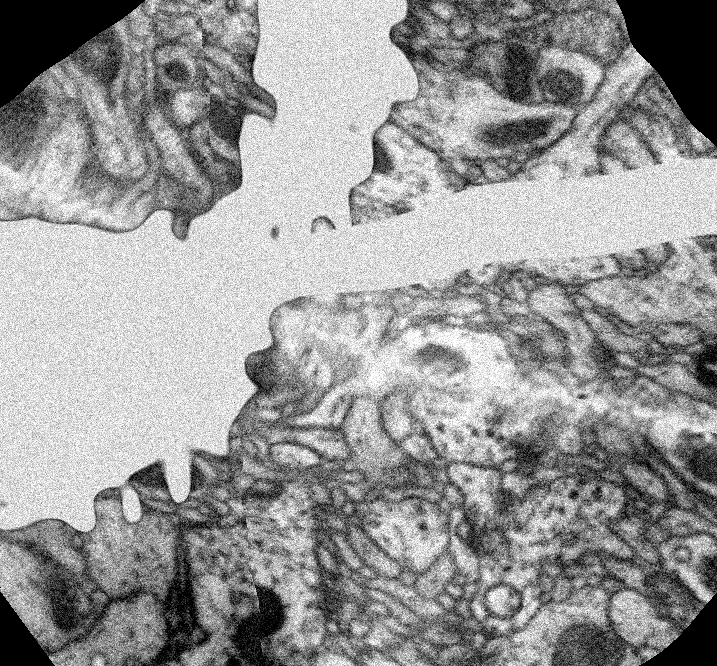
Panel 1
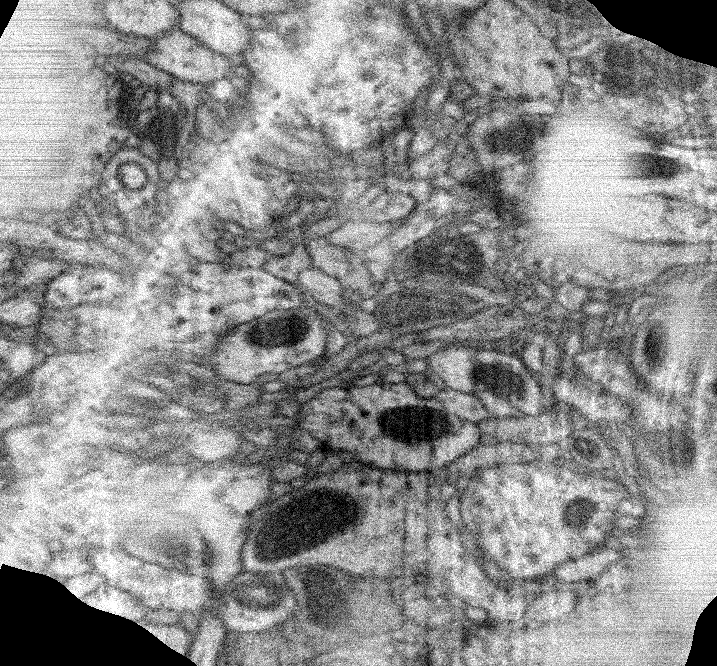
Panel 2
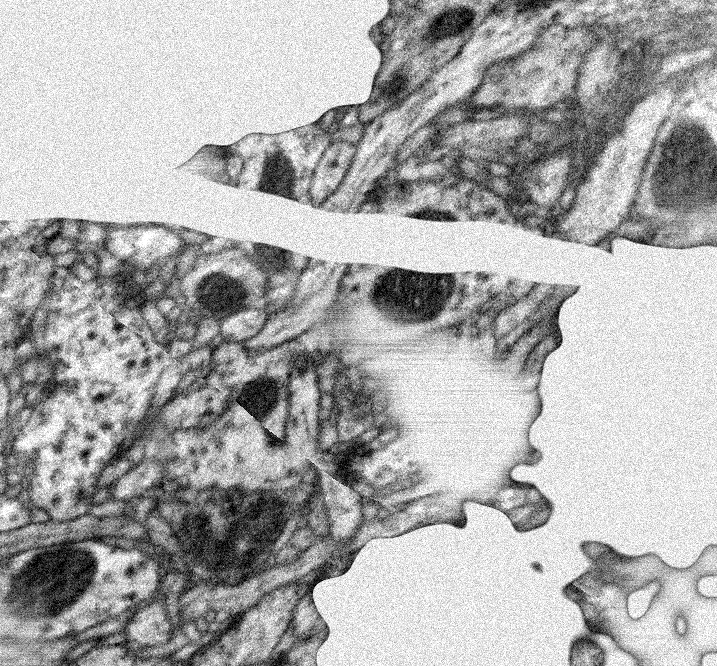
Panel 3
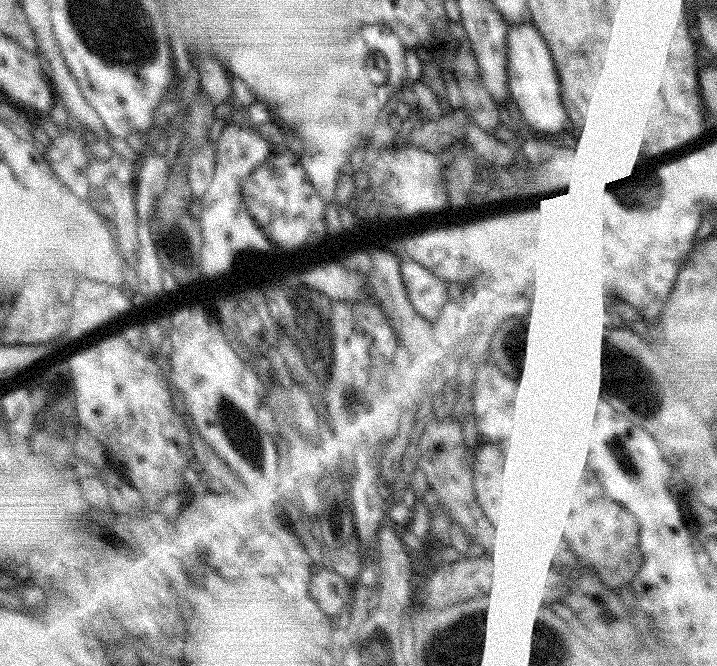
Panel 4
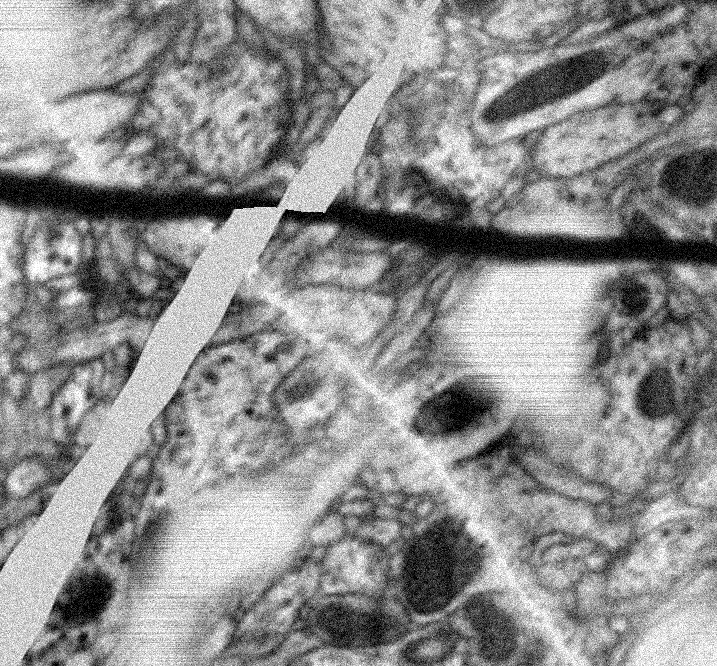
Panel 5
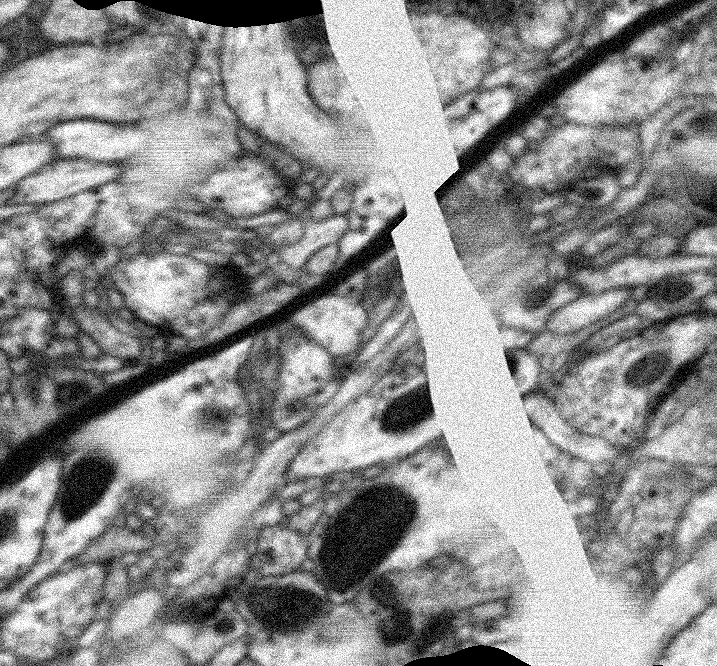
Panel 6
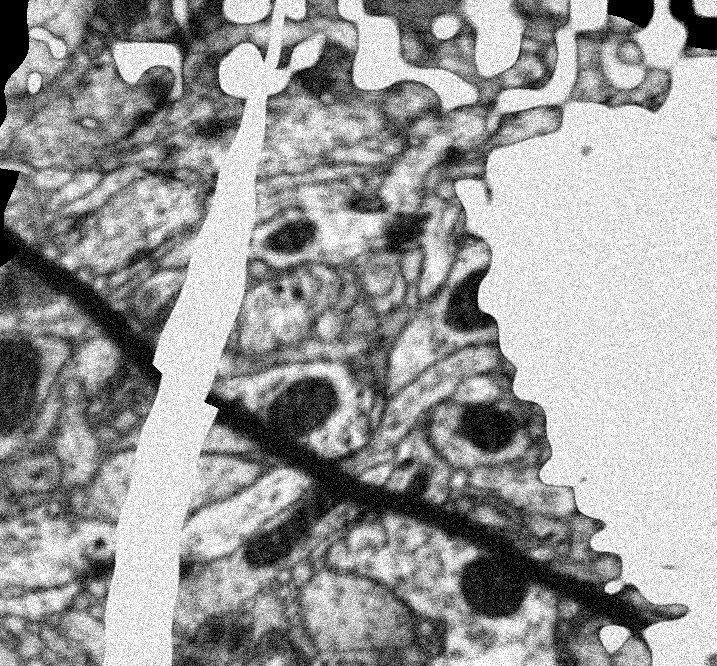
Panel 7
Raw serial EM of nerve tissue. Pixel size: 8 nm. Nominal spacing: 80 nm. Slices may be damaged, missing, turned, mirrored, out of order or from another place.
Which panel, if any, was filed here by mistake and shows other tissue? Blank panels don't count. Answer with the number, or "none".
none

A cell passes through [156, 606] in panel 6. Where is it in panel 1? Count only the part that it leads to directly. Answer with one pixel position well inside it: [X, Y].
[674, 335]

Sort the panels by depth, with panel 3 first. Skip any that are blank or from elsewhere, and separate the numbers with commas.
3, 7, 4, 1, 2, 5, 6

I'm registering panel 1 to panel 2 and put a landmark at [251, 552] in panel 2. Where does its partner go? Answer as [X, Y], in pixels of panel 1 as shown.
[561, 124]

